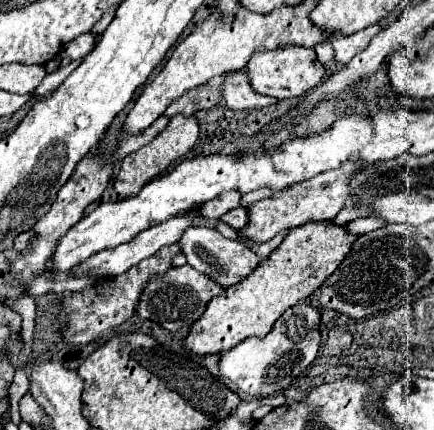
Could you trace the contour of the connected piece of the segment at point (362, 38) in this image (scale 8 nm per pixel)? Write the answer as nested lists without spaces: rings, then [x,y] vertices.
[[[372,24],[364,30],[358,30],[354,34],[348,34],[348,36],[336,36],[332,40],[332,48],[334,48],[334,60],[336,64],[340,66],[346,66],[358,52],[362,52],[370,40],[380,32],[382,28],[378,24]]]

